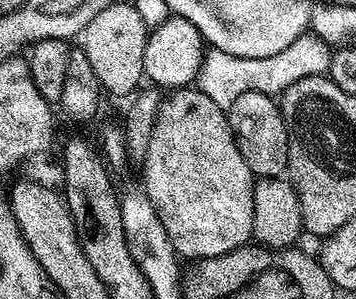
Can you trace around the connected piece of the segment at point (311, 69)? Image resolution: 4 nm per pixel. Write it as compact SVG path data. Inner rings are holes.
M308 33L297 37L293 45L281 49L281 53L273 53L273 57L237 57L233 53L225 53L214 49L208 50L203 57L203 64L199 70L197 80L198 90L213 101L213 105L221 108L229 108L241 93L265 93L272 97L282 96L289 85L301 81L305 77L314 75L327 75L331 64L332 44L327 43L321 37Z

